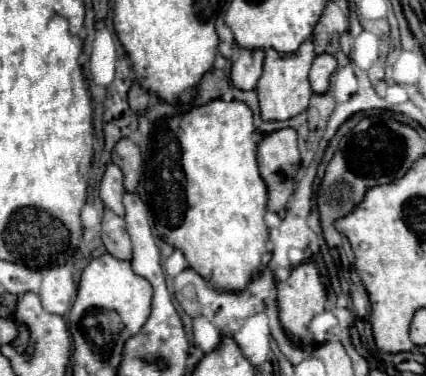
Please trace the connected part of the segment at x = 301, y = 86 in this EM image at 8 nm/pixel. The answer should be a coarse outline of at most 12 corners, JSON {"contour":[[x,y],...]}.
{"contour":[[307,39],[295,53],[265,51],[255,87],[263,119],[303,113],[313,95],[315,57]]}

